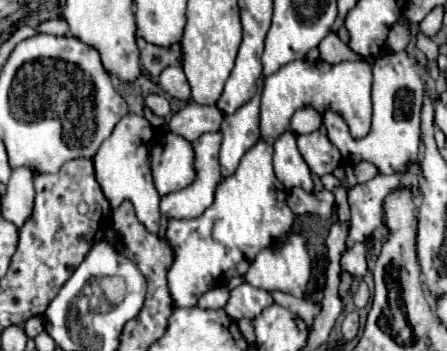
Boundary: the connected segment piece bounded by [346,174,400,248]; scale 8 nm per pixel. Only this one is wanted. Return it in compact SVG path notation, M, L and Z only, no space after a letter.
M392 174L392 176L376 176L366 184L350 188L348 204L352 218L346 248L350 248L356 242L362 242L382 224L384 216L382 200L386 198L388 192L392 192L398 186L400 186L400 174Z

